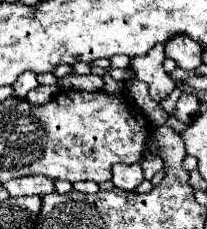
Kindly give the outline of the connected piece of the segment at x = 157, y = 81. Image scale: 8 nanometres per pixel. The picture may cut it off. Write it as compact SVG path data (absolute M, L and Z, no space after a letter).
M155 45L147 55L131 59L131 71L135 79L145 81L149 85L153 101L165 99L175 89L175 81L163 69L163 61L165 61L163 45Z

